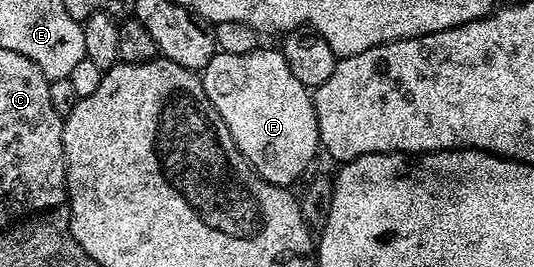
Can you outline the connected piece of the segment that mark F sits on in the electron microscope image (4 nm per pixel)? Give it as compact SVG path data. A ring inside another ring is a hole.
M262 48L253 50L249 55L229 55L228 53L216 52L215 58L202 69L201 80L209 103L213 103L213 107L217 111L217 115L221 115L225 127L229 127L229 131L233 135L233 143L237 143L241 155L245 155L247 162L269 183L284 187L294 186L294 181L310 167L311 160L315 157L315 152L318 154L321 146L319 143L319 128L317 127L317 115L315 114L315 103L312 94L301 83L301 79L296 79L293 71L289 71L289 63L285 63L282 52L280 50L267 50Z

